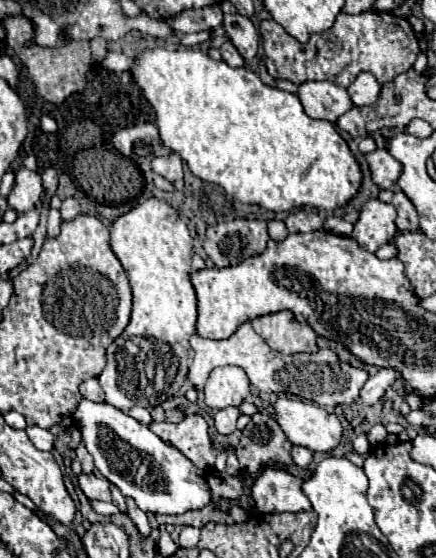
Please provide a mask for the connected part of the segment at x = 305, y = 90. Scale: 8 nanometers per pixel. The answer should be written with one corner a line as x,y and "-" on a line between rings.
307,81
299,87
299,99
305,113
313,119
325,119
335,123
339,115
353,107
353,101
345,87
333,85
333,81

